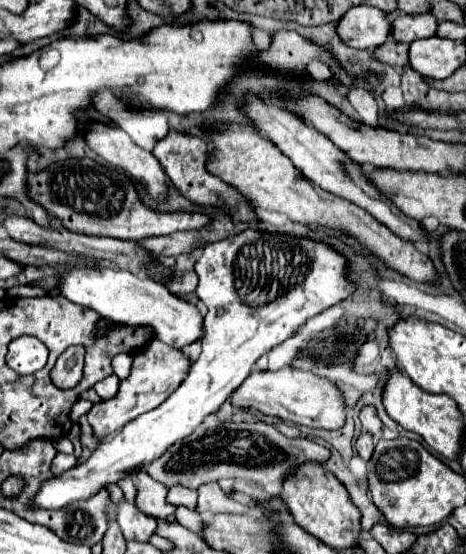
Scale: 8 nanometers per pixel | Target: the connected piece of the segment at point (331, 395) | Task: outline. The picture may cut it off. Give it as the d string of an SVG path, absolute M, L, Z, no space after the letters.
M284 366L276 372L270 370L252 370L250 376L230 394L232 406L252 408L266 416L276 416L286 422L310 426L310 428L326 428L338 430L344 426L344 398L340 390L326 378L320 378L312 372L296 370L294 366Z

